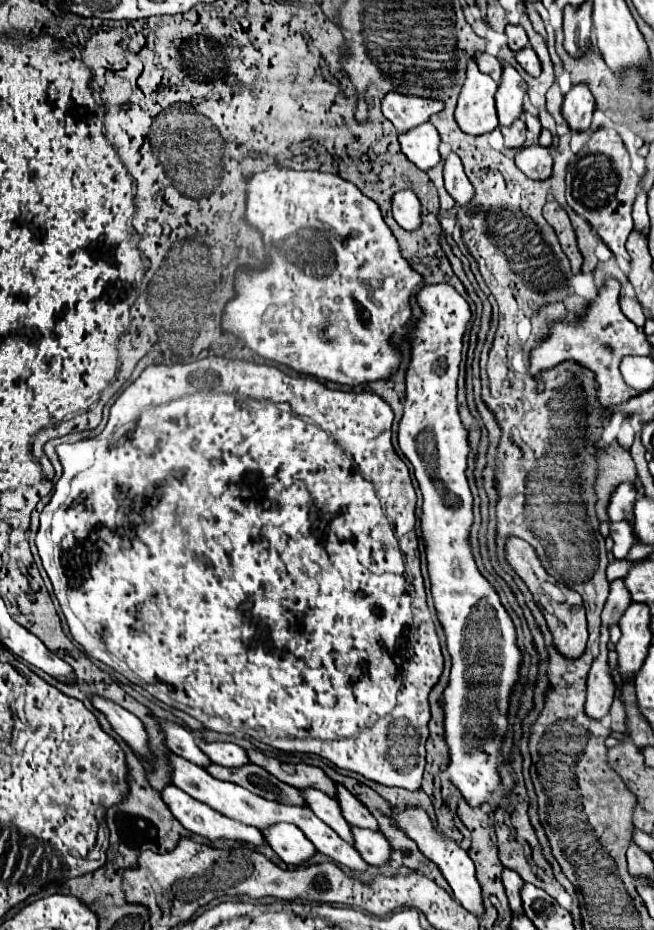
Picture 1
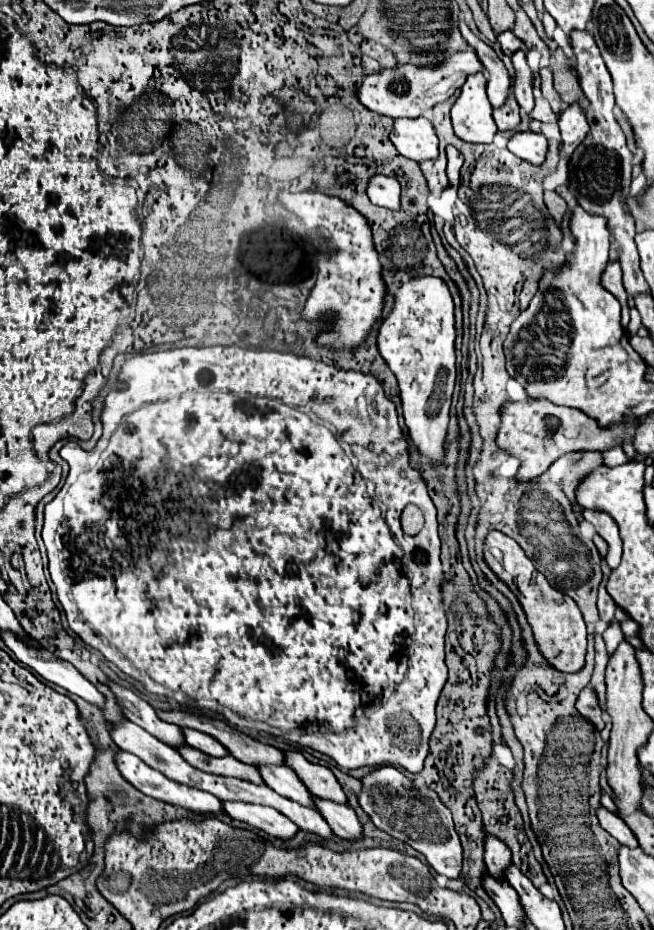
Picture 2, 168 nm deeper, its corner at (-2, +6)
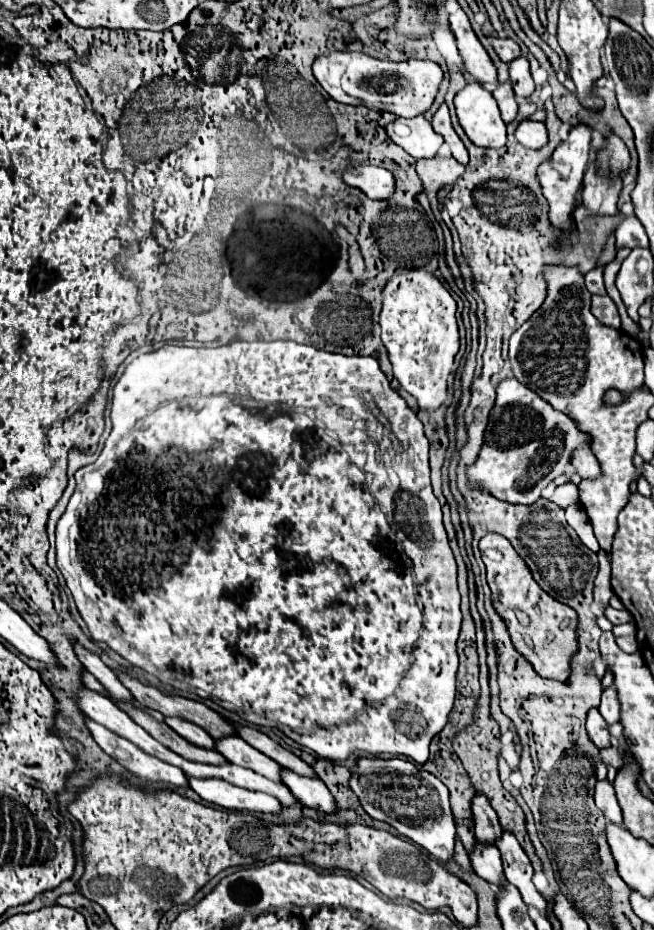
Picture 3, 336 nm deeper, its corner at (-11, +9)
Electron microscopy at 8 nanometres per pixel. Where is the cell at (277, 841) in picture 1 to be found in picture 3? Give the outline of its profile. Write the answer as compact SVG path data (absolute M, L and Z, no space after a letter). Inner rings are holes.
M189 777L191 789L205 801L233 809L233 811L259 811L267 815L279 815L283 811L281 803L265 793L245 791L241 787L229 785L223 779L193 779Z

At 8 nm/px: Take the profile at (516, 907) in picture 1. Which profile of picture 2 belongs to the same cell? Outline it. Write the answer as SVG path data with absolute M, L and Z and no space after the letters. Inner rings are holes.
M484 832L484 864L488 866L488 872L496 876L504 876L504 868L510 864L508 846L496 836L490 836L486 832Z

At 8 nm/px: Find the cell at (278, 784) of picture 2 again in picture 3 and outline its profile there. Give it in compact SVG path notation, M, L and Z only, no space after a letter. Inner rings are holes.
M237 735L225 737L221 741L217 741L217 751L227 757L231 763L247 767L275 783L281 783L281 773L283 773L283 765L275 763L273 759L269 759L265 753L257 751L255 747L251 747L247 741L243 741Z

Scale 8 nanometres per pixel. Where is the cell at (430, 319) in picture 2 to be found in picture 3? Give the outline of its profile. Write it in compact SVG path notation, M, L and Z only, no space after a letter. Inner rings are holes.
M409 271L395 275L383 289L383 311L381 311L381 339L393 365L393 375L405 391L409 391L419 405L419 411L435 411L447 397L447 379L453 371L453 361L459 351L459 327L457 327L457 303L445 285L431 273Z

